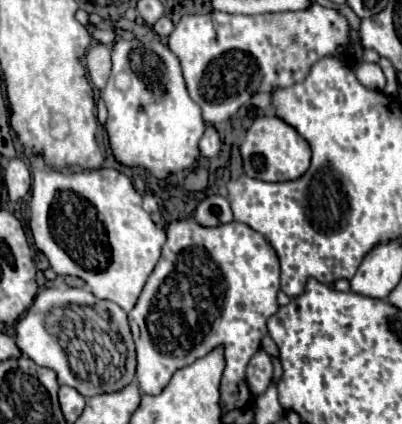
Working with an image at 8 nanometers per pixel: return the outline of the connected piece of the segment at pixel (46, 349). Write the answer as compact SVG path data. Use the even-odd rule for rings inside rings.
M42 291L42 293L36 297L36 301L34 301L34 305L28 309L28 313L24 313L24 315L20 317L20 321L16 323L16 343L18 343L18 347L20 347L20 349L22 349L22 353L24 353L26 357L30 357L36 365L52 369L52 371L56 373L56 377L58 377L58 383L60 383L60 385L74 387L74 389L76 389L76 391L80 391L84 397L92 397L92 395L102 393L100 389L96 389L96 387L94 387L94 385L90 385L88 381L80 381L80 379L72 373L72 369L70 369L70 365L68 365L68 359L66 359L64 349L60 347L58 339L56 339L52 333L48 333L48 329L46 329L46 315L50 313L52 305L56 305L56 303L52 303L52 301L48 303L48 291Z

